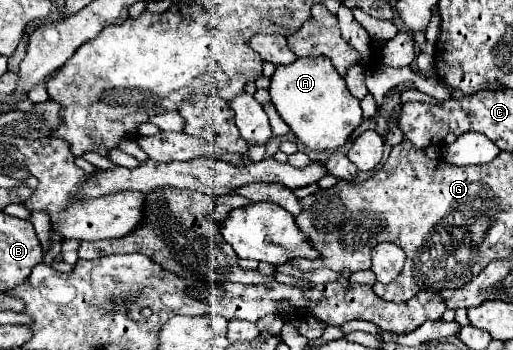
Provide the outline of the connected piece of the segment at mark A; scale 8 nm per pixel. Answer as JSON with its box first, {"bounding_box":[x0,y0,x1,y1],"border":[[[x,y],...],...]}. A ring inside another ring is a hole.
{"bounding_box":[269,57,363,151],"border":[[[303,57],[291,65],[277,67],[271,77],[269,93],[281,119],[291,127],[295,137],[313,151],[327,151],[345,145],[349,135],[363,121],[359,101],[349,93],[345,79],[333,71],[333,65],[327,59]]]}

